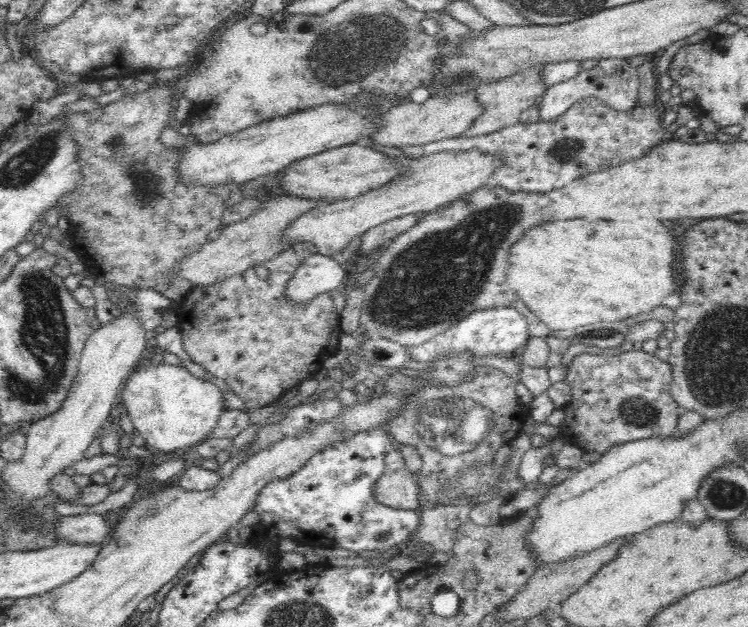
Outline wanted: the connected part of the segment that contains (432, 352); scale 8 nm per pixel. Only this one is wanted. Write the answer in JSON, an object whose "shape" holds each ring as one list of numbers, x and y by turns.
{"shape":[[497,306,487,309,473,310,458,324,451,326,448,331,438,334,429,342,418,346,407,347,411,360,431,362,440,355,468,351,475,356,484,355,513,355,517,356,529,337,528,319,516,311,514,307]]}

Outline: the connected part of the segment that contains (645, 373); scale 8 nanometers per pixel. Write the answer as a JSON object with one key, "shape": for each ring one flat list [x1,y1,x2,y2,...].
{"shape":[[631,349,618,355,600,355,599,351,590,350,573,358,564,380,571,387,571,401,564,407,566,420,560,427,561,433,567,443,578,445,584,451,594,450,602,455,616,444,652,436,666,438,677,431,679,405,671,395,672,367,669,361,661,361,654,353]]}

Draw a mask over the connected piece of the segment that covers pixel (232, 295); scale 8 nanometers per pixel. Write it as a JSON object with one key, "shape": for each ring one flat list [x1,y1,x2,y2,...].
{"shape":[[296,242,292,248,280,252,272,260,261,263,269,270,267,278,258,277,256,267,248,268,221,281,206,286,194,286,178,301,175,308,178,318,176,325,182,335,183,349,211,376,226,382,229,390,243,400,242,406,260,408,274,405,277,399,304,380,314,379,323,366,331,363,332,357,340,352,341,315,334,308,329,292,314,296,306,304,291,304,285,298,287,284,298,266,310,254,316,253,318,249,314,243]]}

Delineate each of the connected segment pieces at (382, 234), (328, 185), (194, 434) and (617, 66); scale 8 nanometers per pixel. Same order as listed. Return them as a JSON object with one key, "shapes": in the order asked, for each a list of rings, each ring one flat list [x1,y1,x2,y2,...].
{"shapes":[[[422,213,398,216,398,218,384,222,384,224,378,224,378,226,374,226,374,228,370,228,370,230,361,234,361,245,358,247,358,252,370,254,372,250,380,248,380,246,383,246,388,240,396,238,398,234,410,230,420,218,422,218]],[[356,144,338,146,293,162,280,172,280,186,285,194,309,200,336,202,350,200,380,189,393,180,402,165,372,147]],[[141,363,122,386,119,405,127,409,134,430,144,437,144,442,152,452,161,450,165,453,181,453,206,440,218,424,218,419,226,410,223,406,221,391,215,384,192,375,184,366]],[[600,59,598,66,592,68,592,70,582,70,578,76,567,82,549,86,538,104,541,121,553,122,556,118,565,114,564,112,570,106,593,97,614,110,630,112,634,106,637,106,639,94,639,75,636,69,628,64,626,59]]]}

